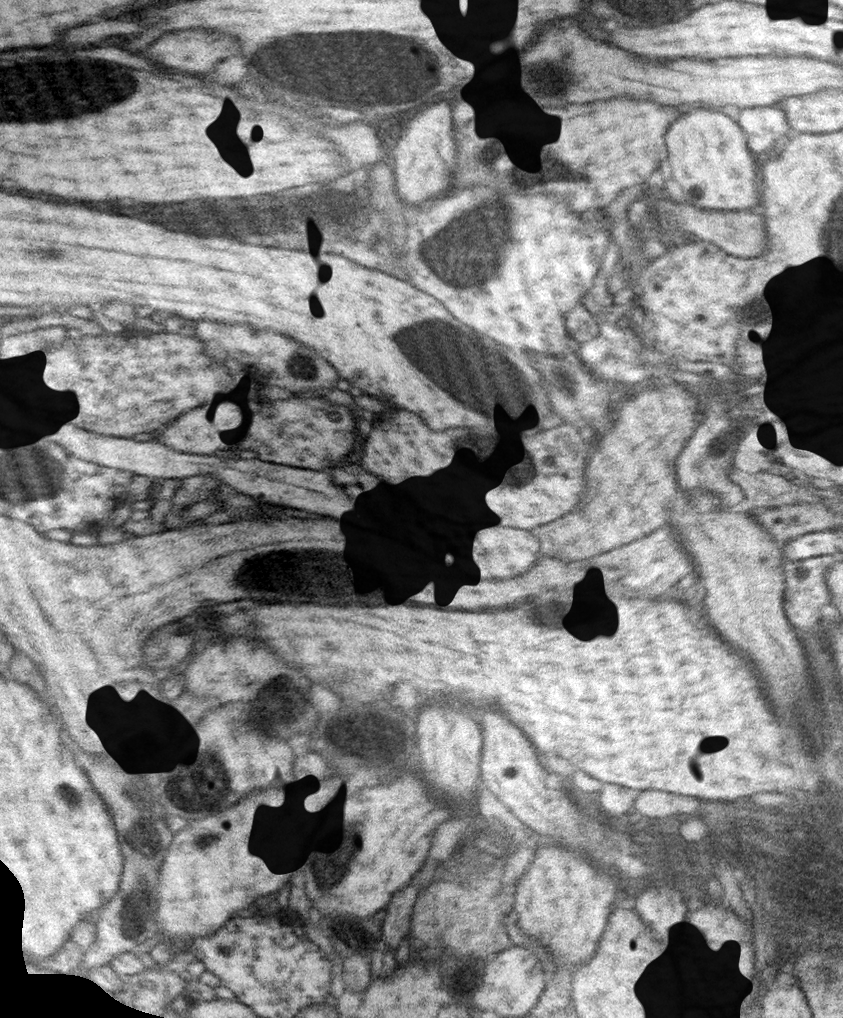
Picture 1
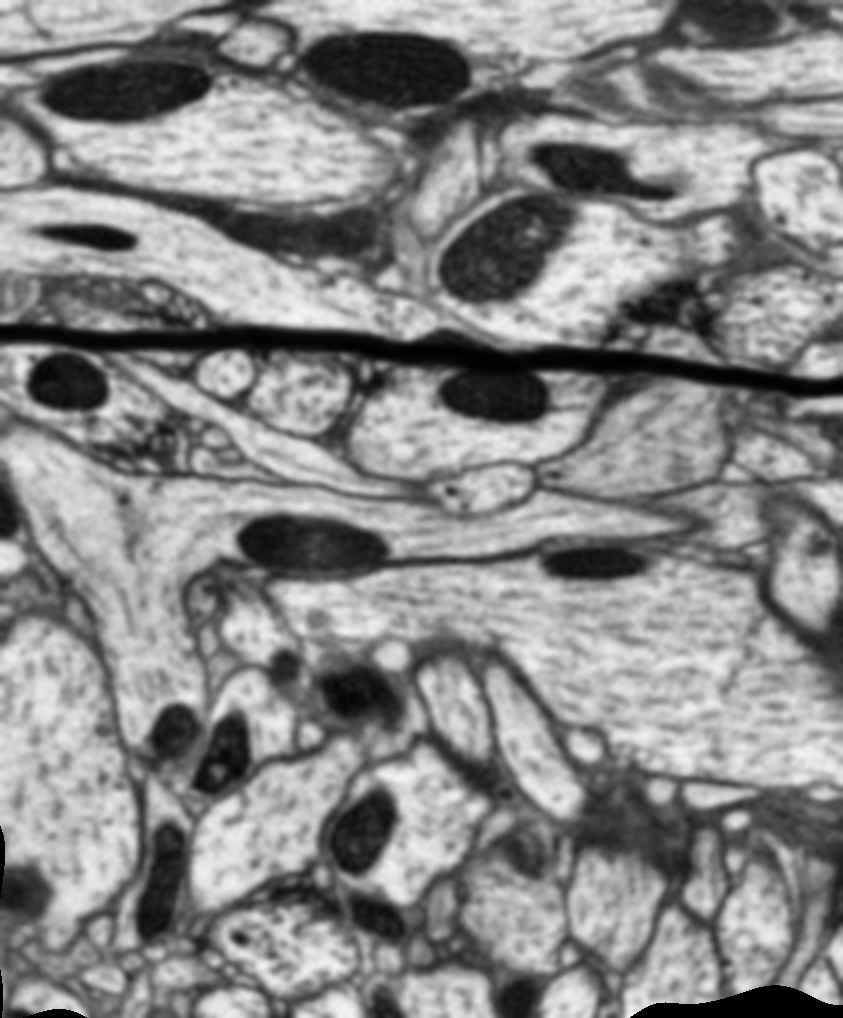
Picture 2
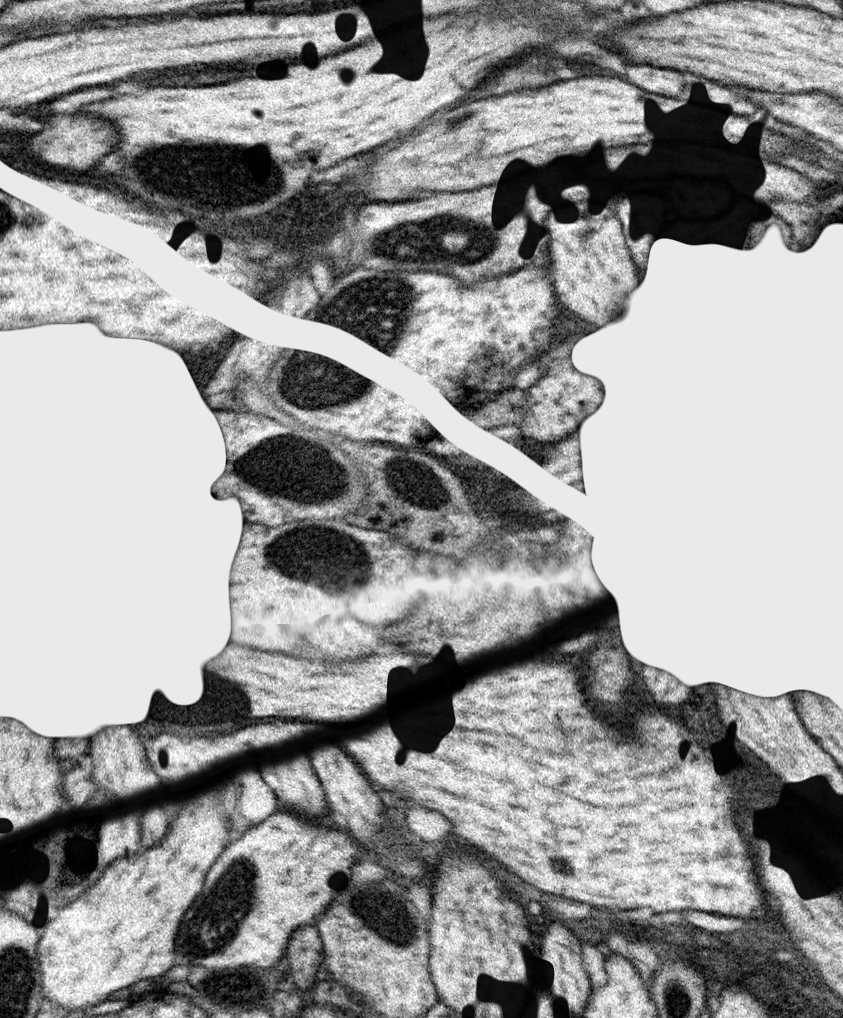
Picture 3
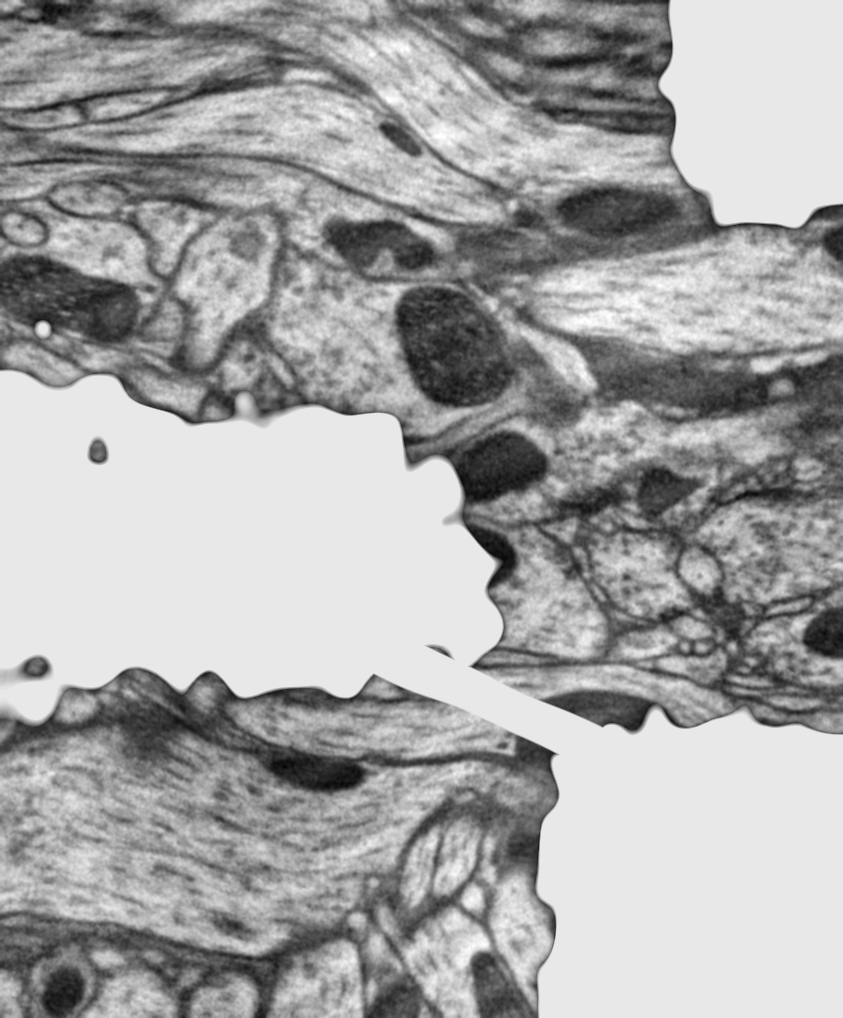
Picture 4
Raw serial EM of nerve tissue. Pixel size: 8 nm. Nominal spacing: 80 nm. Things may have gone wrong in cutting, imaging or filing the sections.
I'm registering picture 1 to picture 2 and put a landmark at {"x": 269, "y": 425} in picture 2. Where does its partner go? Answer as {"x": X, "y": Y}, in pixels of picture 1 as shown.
{"x": 266, "y": 459}

